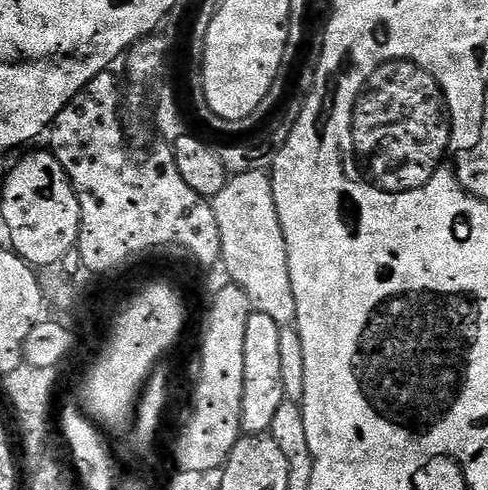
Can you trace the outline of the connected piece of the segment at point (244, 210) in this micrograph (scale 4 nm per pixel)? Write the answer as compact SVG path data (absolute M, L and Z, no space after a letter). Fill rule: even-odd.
M254 170L253 172L245 172L244 174L231 174L227 179L225 188L221 188L221 192L217 192L215 198L210 199L213 212L217 216L217 228L221 228L221 259L222 269L227 269L227 274L234 285L239 286L249 296L252 311L256 314L264 314L269 316L269 320L273 320L280 328L287 328L295 322L295 313L297 312L297 300L293 296L293 284L289 276L289 256L285 248L285 236L281 232L281 220L277 216L277 204L273 200L273 184L271 183L271 175L267 170Z

